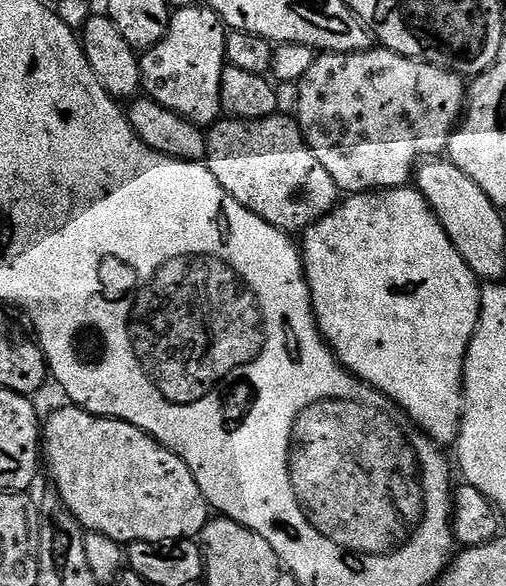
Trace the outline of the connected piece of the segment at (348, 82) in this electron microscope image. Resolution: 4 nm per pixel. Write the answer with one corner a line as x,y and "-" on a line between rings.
372,47
360,53
320,52
316,56
313,67
309,67
309,71
305,71
305,75
297,84
299,86
299,98
297,99
294,116
298,120
299,129
303,133
305,143
313,151
313,155
317,155
321,167
325,167
325,171
329,171
333,183
337,183
337,187
347,195
373,193
380,189
404,188
412,180
413,174
420,163
446,154
451,134
455,132
455,127
459,124
461,114
465,108
465,81
460,74
450,73
447,69
430,65
424,61
414,61
405,55
397,55
393,51
382,47

